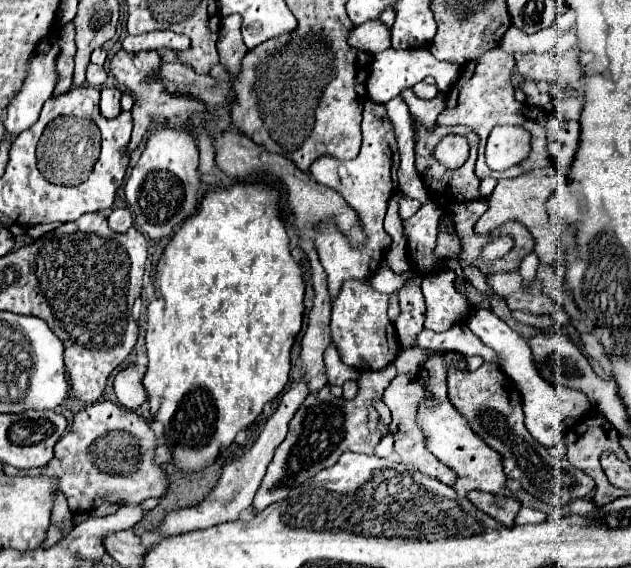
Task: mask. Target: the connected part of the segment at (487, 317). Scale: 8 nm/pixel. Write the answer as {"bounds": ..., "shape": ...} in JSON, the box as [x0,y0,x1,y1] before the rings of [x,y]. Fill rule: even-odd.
{"bounds":[466,310,590,446],"shape":[[[474,310],[470,318],[466,320],[466,326],[490,348],[494,348],[504,362],[504,372],[514,380],[522,394],[522,406],[526,414],[526,428],[530,434],[542,444],[542,446],[554,446],[556,440],[562,438],[564,434],[564,420],[566,418],[580,418],[590,410],[588,398],[584,392],[576,392],[576,388],[564,388],[564,386],[554,386],[548,384],[540,372],[536,372],[536,364],[532,364],[532,350],[528,348],[528,340],[508,328],[506,322],[502,322],[496,314],[490,310]]]}

